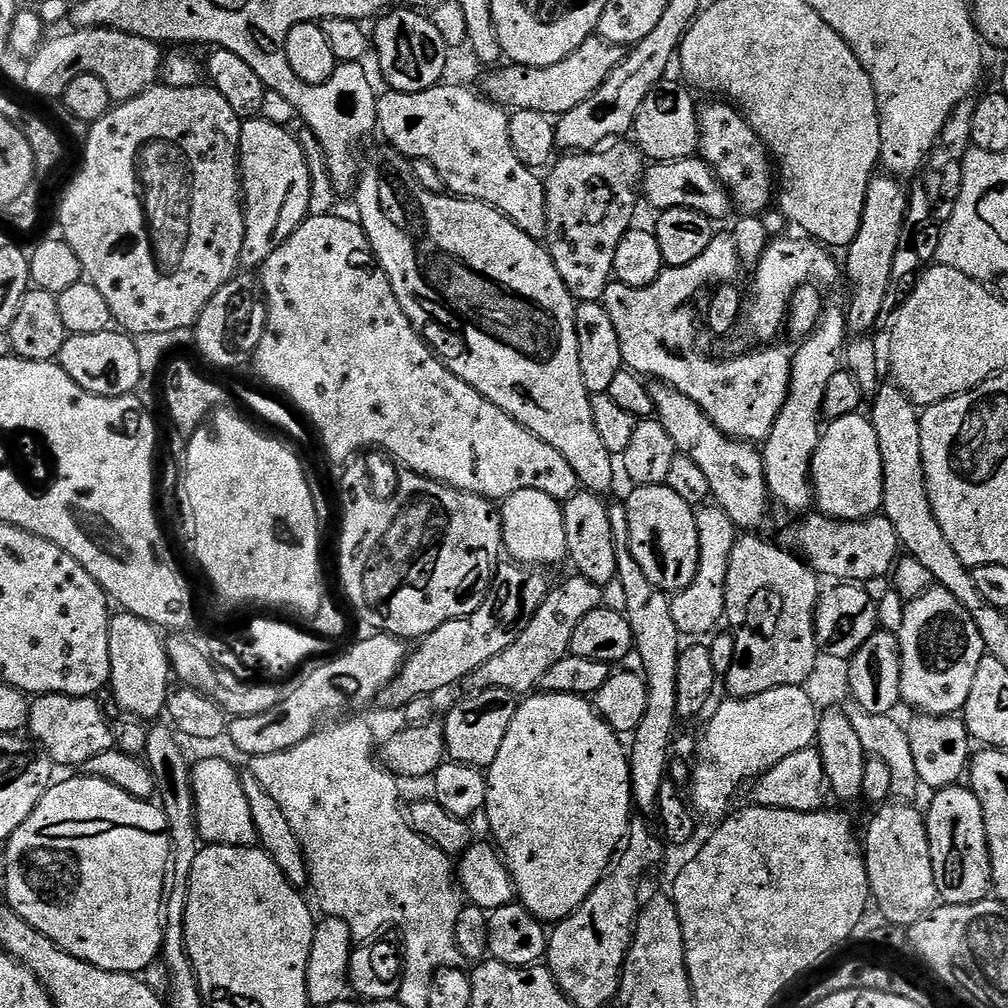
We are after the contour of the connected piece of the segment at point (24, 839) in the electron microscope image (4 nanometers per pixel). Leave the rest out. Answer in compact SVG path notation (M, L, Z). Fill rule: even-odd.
M77 774L69 780L53 783L48 793L40 799L36 809L14 830L14 834L3 849L2 855L6 860L6 897L8 907L14 909L23 920L30 922L34 930L46 934L46 938L53 940L62 950L69 952L74 958L90 962L102 970L111 972L130 972L133 974L143 973L150 965L157 963L161 955L164 941L164 901L166 899L166 877L170 872L172 858L172 843L168 837L168 823L166 814L161 810L159 803L152 800L139 800L126 790L118 790L110 782L102 778Z

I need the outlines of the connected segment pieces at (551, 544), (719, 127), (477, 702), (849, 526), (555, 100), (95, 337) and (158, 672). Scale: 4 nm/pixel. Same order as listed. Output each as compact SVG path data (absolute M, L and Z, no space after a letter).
M518 490L510 494L499 505L500 525L504 539L503 551L513 561L525 566L565 563L568 555L566 546L566 522L561 501L542 494L542 490Z
M727 102L708 104L699 109L700 146L699 159L712 167L712 172L737 209L749 216L759 217L760 211L774 200L774 164L768 147L761 142L758 134L744 121L744 115Z
M486 688L476 690L465 700L460 700L448 712L448 717L443 717L444 725L444 751L449 761L458 764L469 764L481 770L487 770L498 758L498 749L502 746L502 738L506 738L506 730L510 730L510 722L514 718L518 707L515 695L501 688Z
M823 514L815 515L804 518L809 520L794 525L788 532L791 547L813 572L821 577L833 576L836 582L863 582L888 576L895 568L902 555L900 539L884 515L869 516L866 520L835 520Z
M594 34L586 42L582 42L582 46L574 50L574 54L562 58L562 62L554 62L554 66L539 68L508 62L489 71L492 73L485 78L482 92L492 103L505 109L538 110L547 116L559 118L574 110L574 106L586 102L590 94L597 92L625 55L623 47L614 46L603 40L599 34Z
M123 330L98 334L69 335L64 341L58 363L82 390L99 396L130 396L142 384L142 365L138 362L135 339Z
M123 610L117 613L108 622L112 675L110 693L121 713L134 715L145 722L155 721L165 715L170 691L168 679L172 680L174 676L172 663L168 661L165 637L155 624Z

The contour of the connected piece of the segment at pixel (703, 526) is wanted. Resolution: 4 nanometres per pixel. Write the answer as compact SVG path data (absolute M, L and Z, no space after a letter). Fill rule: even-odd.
M704 506L696 512L698 542L700 543L700 561L698 574L685 592L677 592L671 597L673 620L681 637L704 636L717 631L716 623L725 619L724 591L726 574L730 566L730 554L738 539L738 529L724 511L715 506Z

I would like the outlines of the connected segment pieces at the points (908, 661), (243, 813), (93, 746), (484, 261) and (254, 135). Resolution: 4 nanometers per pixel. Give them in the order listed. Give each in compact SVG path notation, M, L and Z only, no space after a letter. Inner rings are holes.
M933 586L921 596L907 601L902 614L902 624L898 633L900 641L900 699L906 705L916 708L917 713L926 716L954 716L963 709L966 698L970 698L970 686L974 686L974 674L986 654L982 634L974 626L974 618L950 594L950 590Z
M208 756L191 765L192 789L196 799L196 828L205 845L225 844L250 848L257 843L254 818L250 818L250 802L242 790L240 772L220 756Z
M50 694L35 697L28 705L27 735L52 757L53 765L83 766L90 758L94 758L94 754L102 754L114 744L109 717L104 717L103 710L96 702L87 696Z
M391 146L376 148L372 153L367 153L363 161L360 175L356 181L354 197L356 196L356 208L360 211L358 223L368 235L368 241L372 247L372 253L376 255L376 263L386 274L406 318L416 327L416 331L424 337L429 348L444 361L444 365L453 372L462 382L474 386L478 394L482 394L485 400L494 402L510 418L514 418L526 430L530 430L542 442L554 446L566 462L570 462L570 470L574 470L579 487L586 492L592 492L595 496L607 497L607 492L611 490L612 483L618 476L618 468L614 465L614 457L610 450L606 450L606 445L602 443L602 438L598 435L598 426L594 426L594 414L592 413L592 396L586 390L582 382L582 366L578 362L578 334L576 333L576 306L577 301L573 300L572 295L566 290L566 282L558 275L558 270L554 270L554 262L550 258L547 247L541 241L530 238L510 218L503 216L496 208L491 208L488 204L483 204L477 200L465 200L461 197L444 192L431 192L426 190L414 178L412 161L407 156L403 156L400 151Z
M253 118L240 126L240 159L238 175L242 185L242 203L244 206L244 237L242 238L242 254L240 268L244 270L259 269L298 230L303 220L307 220L310 206L310 170L306 166L306 156L300 146L299 139L291 136L291 131L282 126L274 126L274 122L266 122Z

